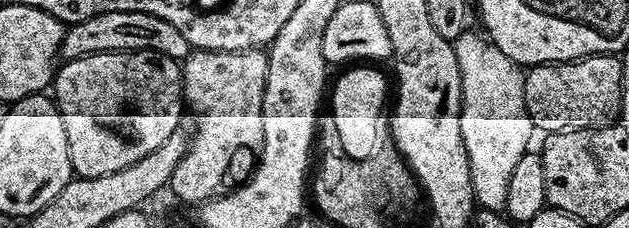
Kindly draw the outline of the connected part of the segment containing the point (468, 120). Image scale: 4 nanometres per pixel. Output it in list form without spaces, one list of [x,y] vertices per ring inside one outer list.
[[[469,33],[454,41],[456,60],[460,70],[460,124],[462,125],[462,141],[466,145],[468,164],[472,174],[472,191],[476,195],[477,204],[481,208],[489,207],[499,212],[506,201],[506,189],[510,189],[510,173],[514,173],[514,165],[529,150],[528,142],[532,139],[534,128],[532,118],[524,104],[525,72],[521,64],[516,63],[502,49],[498,49],[492,40],[483,34]]]

